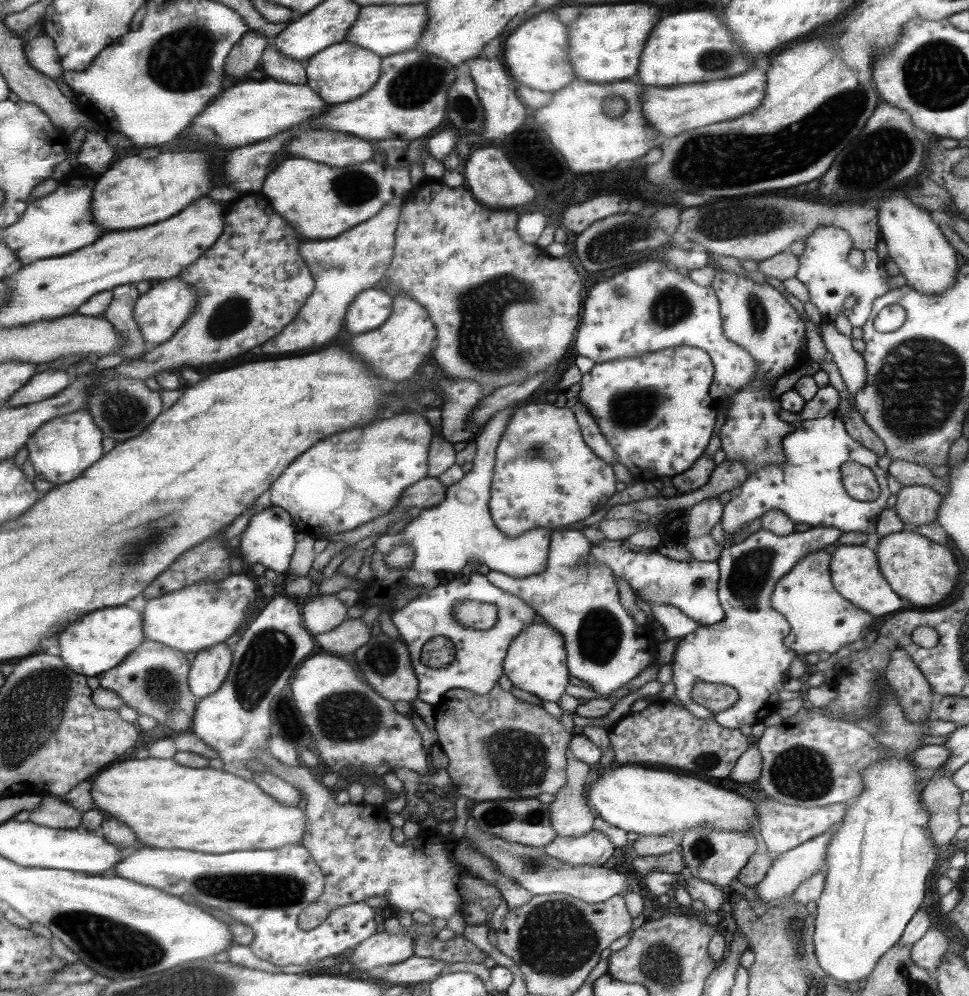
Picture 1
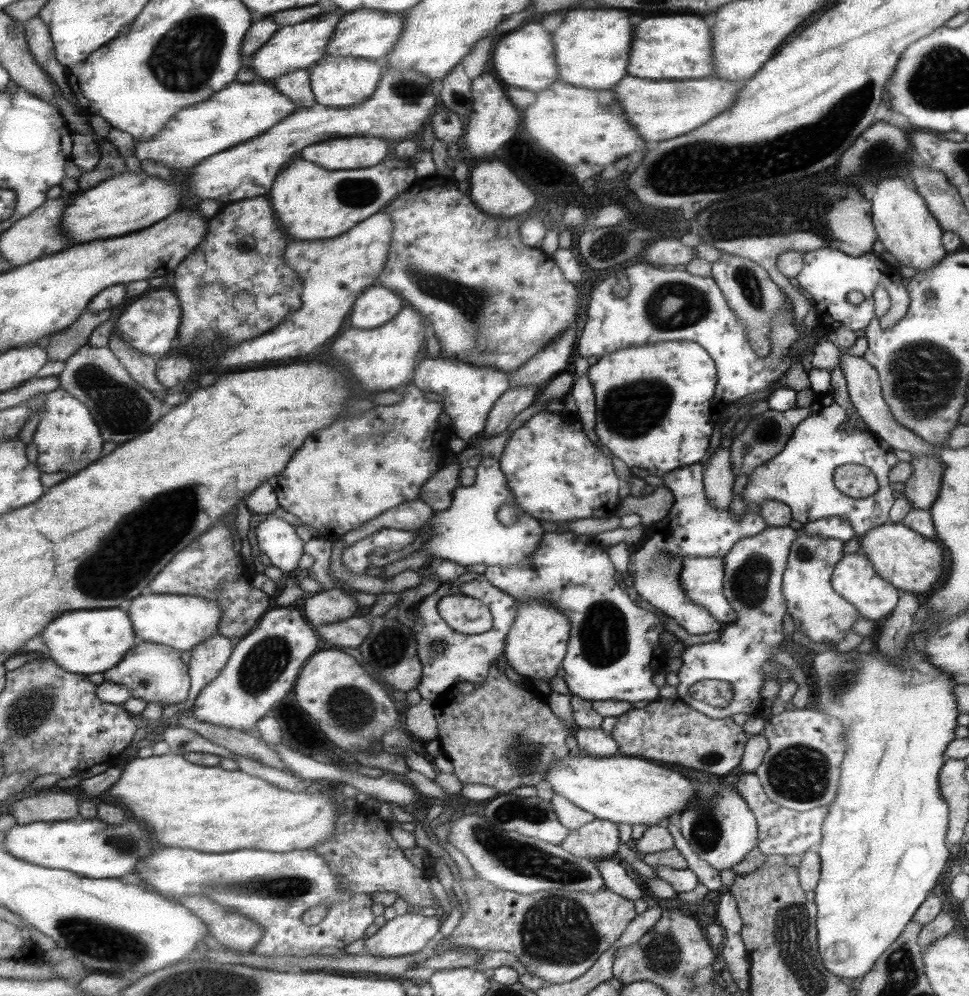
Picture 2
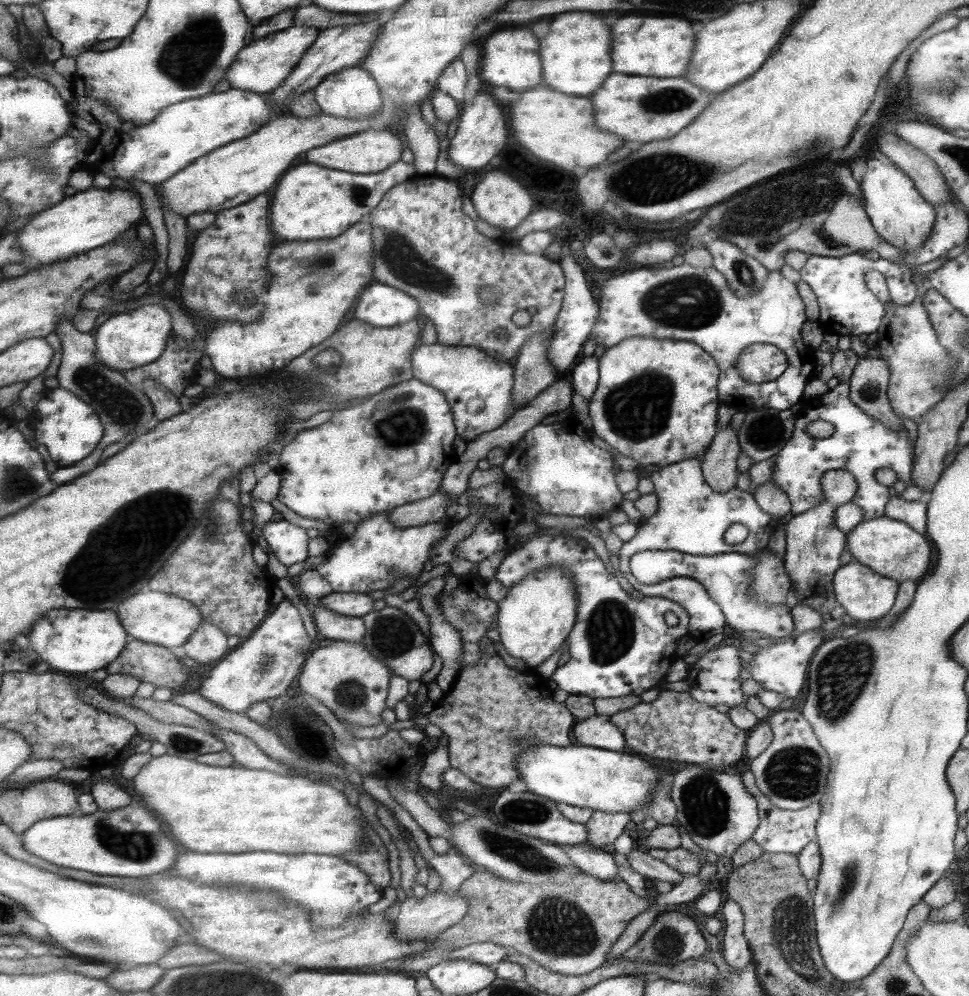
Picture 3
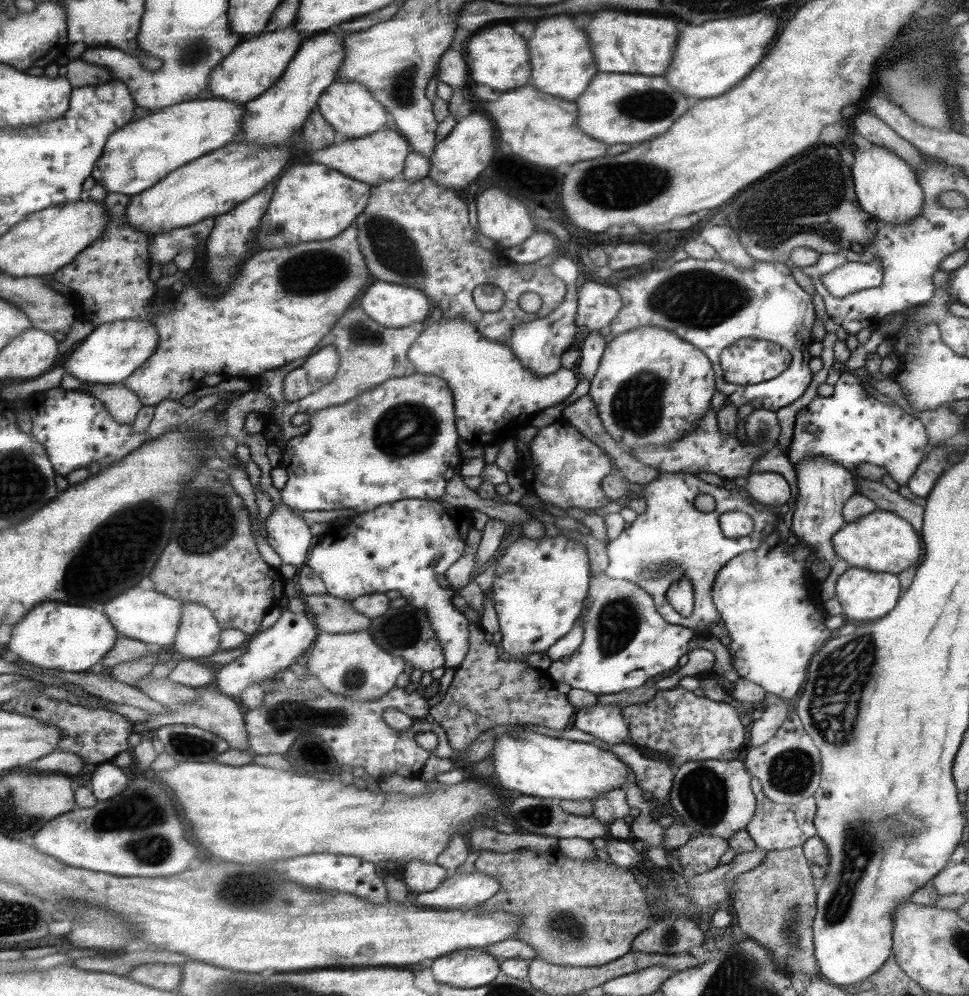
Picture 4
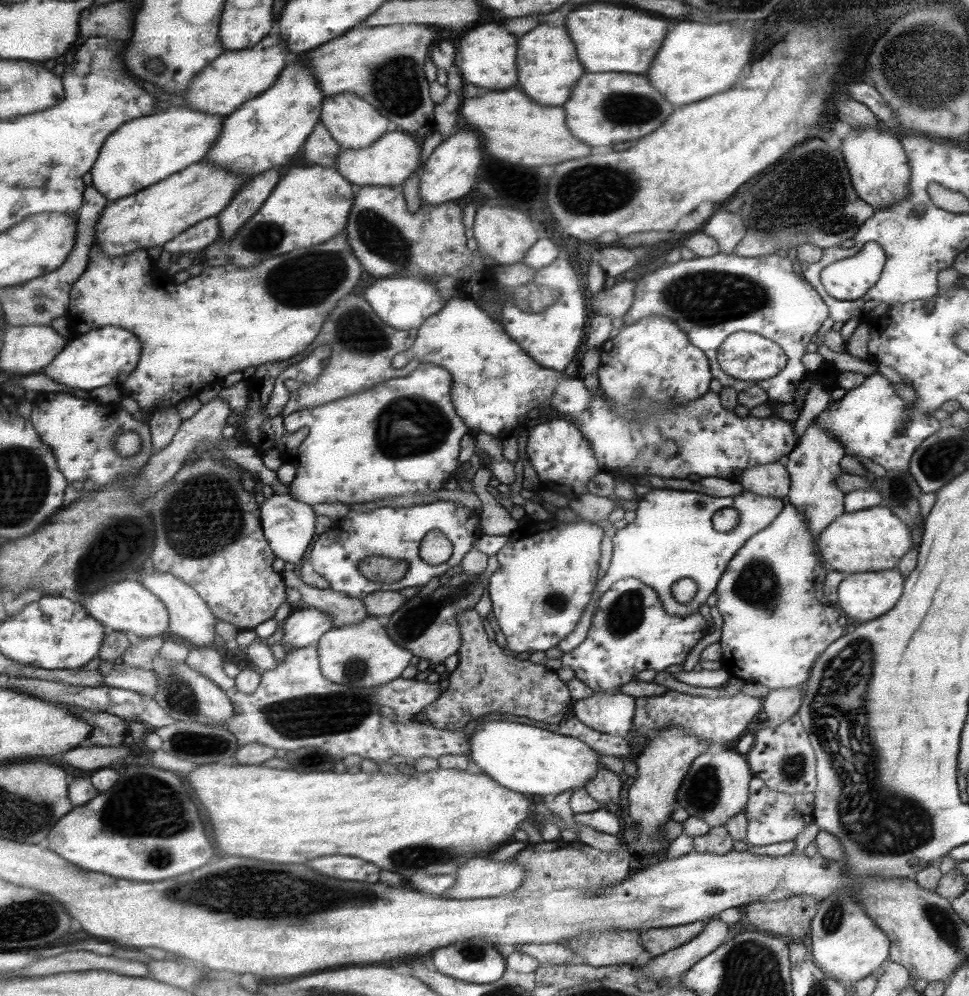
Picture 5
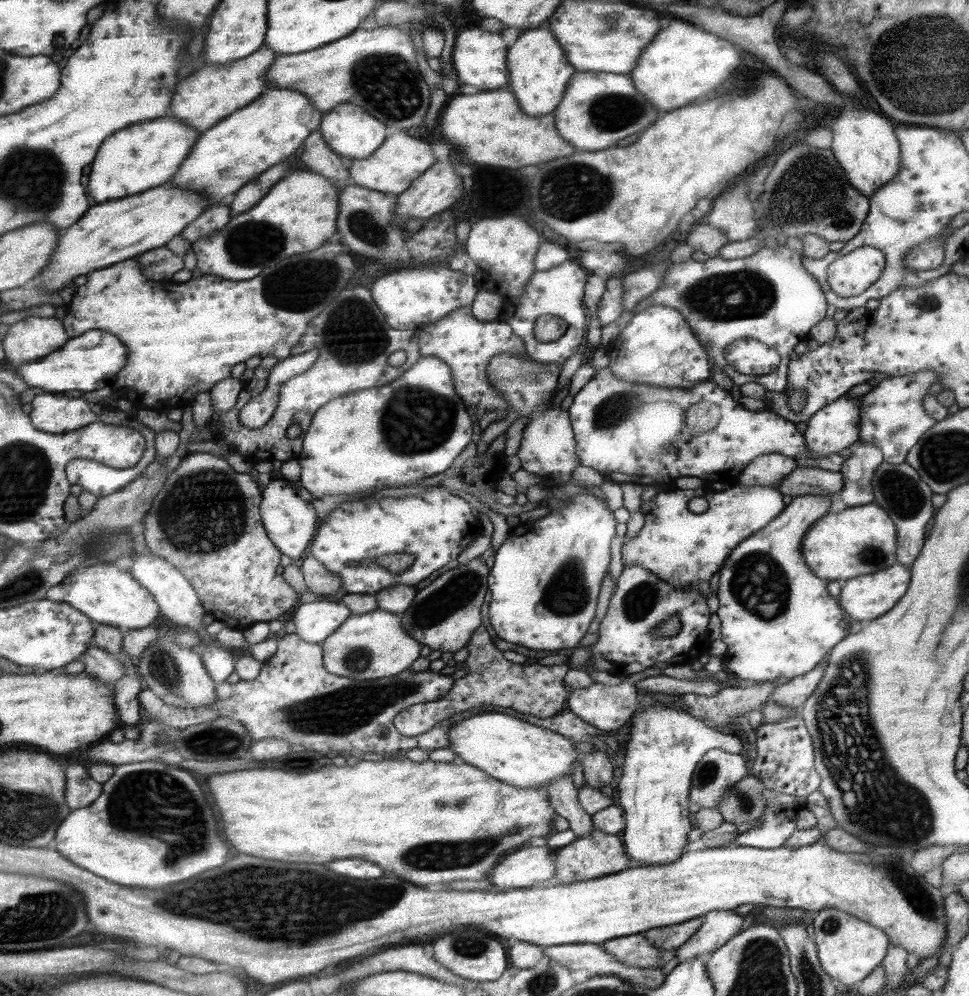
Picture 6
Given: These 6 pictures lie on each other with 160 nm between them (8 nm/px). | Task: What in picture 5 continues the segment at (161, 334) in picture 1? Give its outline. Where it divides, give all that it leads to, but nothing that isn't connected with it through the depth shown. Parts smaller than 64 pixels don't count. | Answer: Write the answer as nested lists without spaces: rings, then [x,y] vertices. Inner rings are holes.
[[[107,326],[89,332],[83,336],[72,338],[61,354],[55,357],[54,362],[44,368],[41,374],[51,378],[54,382],[59,382],[57,386],[65,388],[79,388],[81,390],[93,390],[99,386],[109,386],[115,384],[122,386],[123,383],[135,372],[142,358],[143,343],[133,332],[121,327]]]

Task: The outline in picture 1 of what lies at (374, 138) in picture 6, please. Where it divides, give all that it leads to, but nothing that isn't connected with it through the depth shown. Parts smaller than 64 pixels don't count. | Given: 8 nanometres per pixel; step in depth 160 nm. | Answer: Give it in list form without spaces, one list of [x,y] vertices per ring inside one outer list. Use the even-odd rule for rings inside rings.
[[[347,40],[323,48],[304,63],[306,84],[327,104],[341,104],[365,95],[381,75],[382,57]]]

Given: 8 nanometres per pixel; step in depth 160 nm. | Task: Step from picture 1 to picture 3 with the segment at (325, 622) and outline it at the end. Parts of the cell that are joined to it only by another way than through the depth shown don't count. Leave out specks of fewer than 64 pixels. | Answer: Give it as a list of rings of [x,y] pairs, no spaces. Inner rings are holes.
[[[333,590],[318,599],[318,604],[341,616],[360,617],[372,610],[374,601],[363,593],[338,593]]]

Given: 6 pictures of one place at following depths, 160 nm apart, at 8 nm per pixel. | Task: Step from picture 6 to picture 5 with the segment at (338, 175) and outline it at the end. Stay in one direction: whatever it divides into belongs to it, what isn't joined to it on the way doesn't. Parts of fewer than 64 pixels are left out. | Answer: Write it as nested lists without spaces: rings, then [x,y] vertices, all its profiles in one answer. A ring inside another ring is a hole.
[[[317,122],[302,144],[301,150],[303,150],[303,158],[305,160],[313,160],[309,164],[319,164],[319,166],[328,167],[334,166],[336,154],[342,148],[327,132],[327,129]]]

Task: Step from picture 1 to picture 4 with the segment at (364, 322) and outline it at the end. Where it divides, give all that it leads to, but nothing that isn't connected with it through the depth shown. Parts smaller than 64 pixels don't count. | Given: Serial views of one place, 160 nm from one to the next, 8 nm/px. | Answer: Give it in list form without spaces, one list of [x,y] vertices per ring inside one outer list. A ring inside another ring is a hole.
[[[375,282],[359,300],[359,308],[385,328],[403,328],[428,318],[433,306],[417,288]]]

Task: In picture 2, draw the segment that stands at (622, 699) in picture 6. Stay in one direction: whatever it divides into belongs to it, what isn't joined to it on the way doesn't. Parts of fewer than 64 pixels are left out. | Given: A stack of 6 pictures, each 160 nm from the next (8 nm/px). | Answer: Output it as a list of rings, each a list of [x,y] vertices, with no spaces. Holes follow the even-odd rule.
[[[576,728],[574,738],[583,755],[601,759],[602,757],[613,757],[619,750],[614,738],[606,735],[601,728]]]

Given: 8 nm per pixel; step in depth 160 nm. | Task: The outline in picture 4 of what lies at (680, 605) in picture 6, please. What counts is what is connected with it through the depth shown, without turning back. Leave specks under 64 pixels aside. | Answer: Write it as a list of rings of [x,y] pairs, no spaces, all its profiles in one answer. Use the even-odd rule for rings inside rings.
[[[603,572],[595,573],[590,577],[580,621],[583,638],[577,650],[562,661],[551,661],[547,671],[555,685],[567,685],[570,689],[586,691],[595,696],[616,694],[643,687],[645,680],[677,666],[677,658],[688,651],[685,644],[693,638],[693,631],[690,628],[671,626],[661,620],[661,616],[655,611],[650,593],[645,592],[636,584],[631,584],[630,581],[613,579]],[[639,670],[645,678],[643,676],[629,678],[629,674],[639,672]]]

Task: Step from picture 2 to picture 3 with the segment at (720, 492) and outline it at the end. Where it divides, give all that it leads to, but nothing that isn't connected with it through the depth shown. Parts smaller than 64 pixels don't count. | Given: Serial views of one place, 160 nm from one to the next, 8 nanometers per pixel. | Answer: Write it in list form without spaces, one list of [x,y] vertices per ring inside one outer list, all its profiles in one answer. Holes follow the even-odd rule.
[[[728,425],[720,428],[705,454],[700,456],[700,467],[705,482],[715,492],[727,492],[736,486],[735,460],[740,452],[736,432]]]

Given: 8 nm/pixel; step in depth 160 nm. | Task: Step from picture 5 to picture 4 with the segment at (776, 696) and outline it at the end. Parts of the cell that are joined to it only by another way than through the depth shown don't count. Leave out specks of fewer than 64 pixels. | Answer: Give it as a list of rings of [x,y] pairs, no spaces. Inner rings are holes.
[[[783,700],[781,704],[769,707],[763,705],[763,709],[761,718],[753,721],[750,727],[751,741],[749,746],[753,748],[765,745],[767,741],[773,738],[777,729],[785,722],[785,716],[789,714],[787,700]]]

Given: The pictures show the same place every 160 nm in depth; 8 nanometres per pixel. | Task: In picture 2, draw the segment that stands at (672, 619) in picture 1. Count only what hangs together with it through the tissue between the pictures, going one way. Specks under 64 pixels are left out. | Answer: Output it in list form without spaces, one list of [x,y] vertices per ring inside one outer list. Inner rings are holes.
[[[695,463],[660,477],[674,501],[668,513],[649,527],[646,540],[631,548],[627,570],[627,574],[633,578],[635,592],[664,616],[673,618],[687,634],[715,632],[723,628],[724,624],[715,620],[698,604],[693,604],[678,586],[679,562],[692,556],[723,558],[733,544],[742,538],[758,535],[768,527],[758,513],[747,513],[746,510],[743,514],[732,515],[727,508],[716,510],[707,504],[702,471],[703,466]],[[662,552],[666,552],[668,557],[658,557]]]

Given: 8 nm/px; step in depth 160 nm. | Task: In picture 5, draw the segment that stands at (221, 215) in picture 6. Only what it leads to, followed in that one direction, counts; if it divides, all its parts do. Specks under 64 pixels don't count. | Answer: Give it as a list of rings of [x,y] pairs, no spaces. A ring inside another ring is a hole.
[[[217,218],[200,221],[187,228],[186,231],[175,236],[170,243],[164,244],[163,249],[171,255],[185,254],[185,252],[200,253],[219,237],[219,222]]]

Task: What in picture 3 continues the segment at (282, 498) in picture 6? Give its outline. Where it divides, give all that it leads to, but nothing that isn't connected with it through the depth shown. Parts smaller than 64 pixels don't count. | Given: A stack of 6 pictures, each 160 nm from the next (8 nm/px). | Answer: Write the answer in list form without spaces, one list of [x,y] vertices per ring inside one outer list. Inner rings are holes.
[[[281,519],[267,521],[261,528],[261,536],[267,542],[273,556],[283,564],[291,566],[305,560],[307,556],[307,536],[305,530]]]

